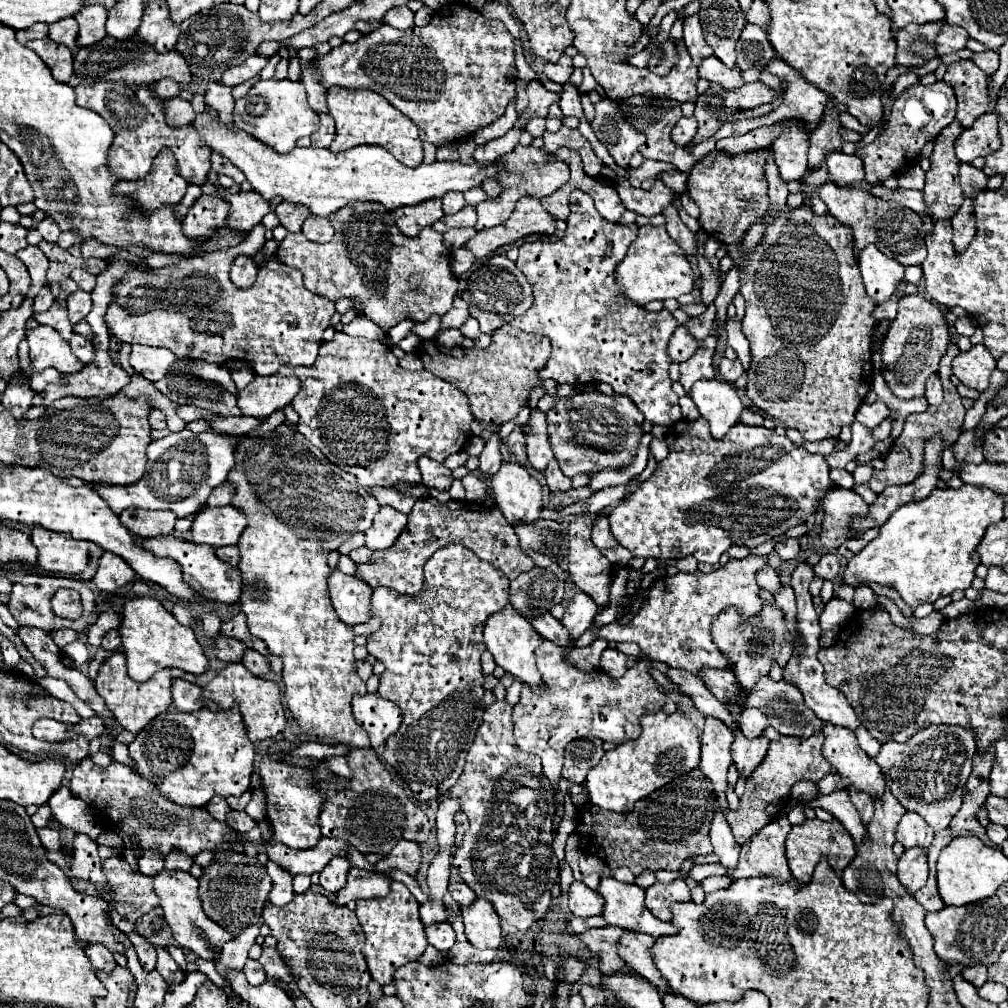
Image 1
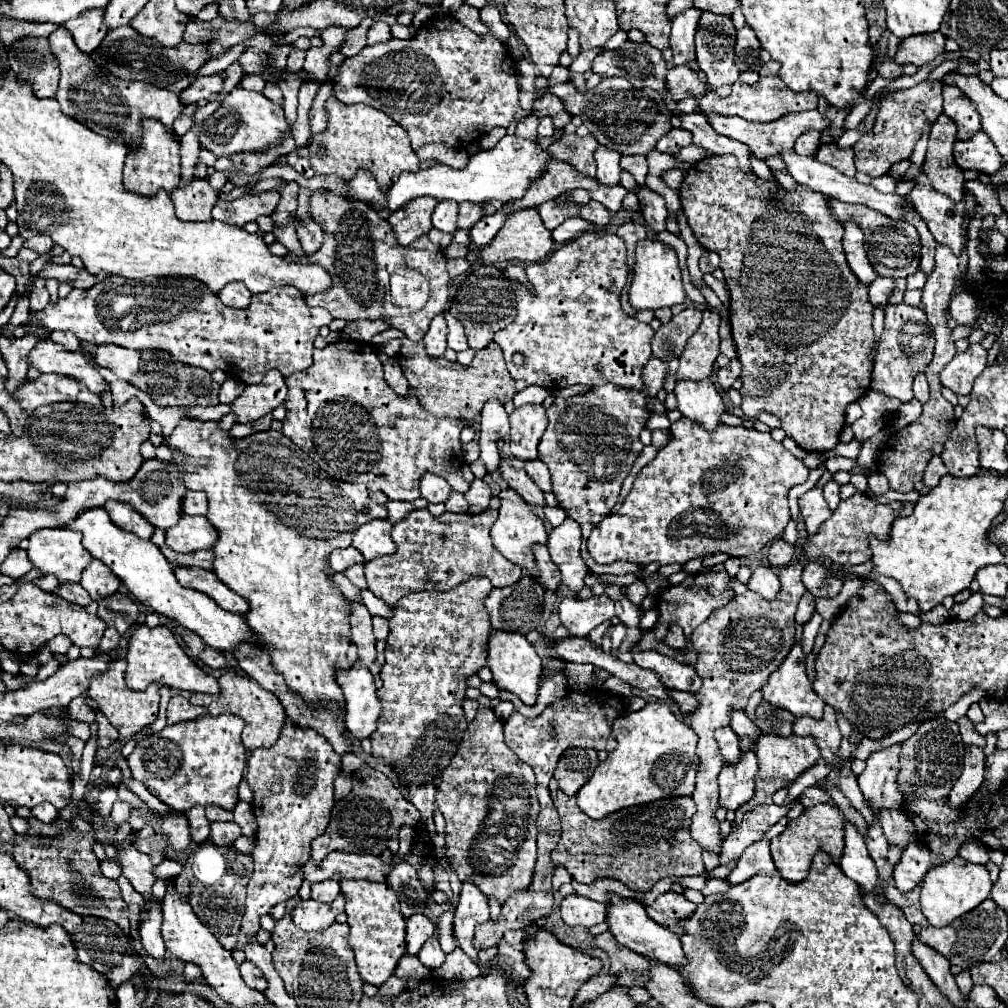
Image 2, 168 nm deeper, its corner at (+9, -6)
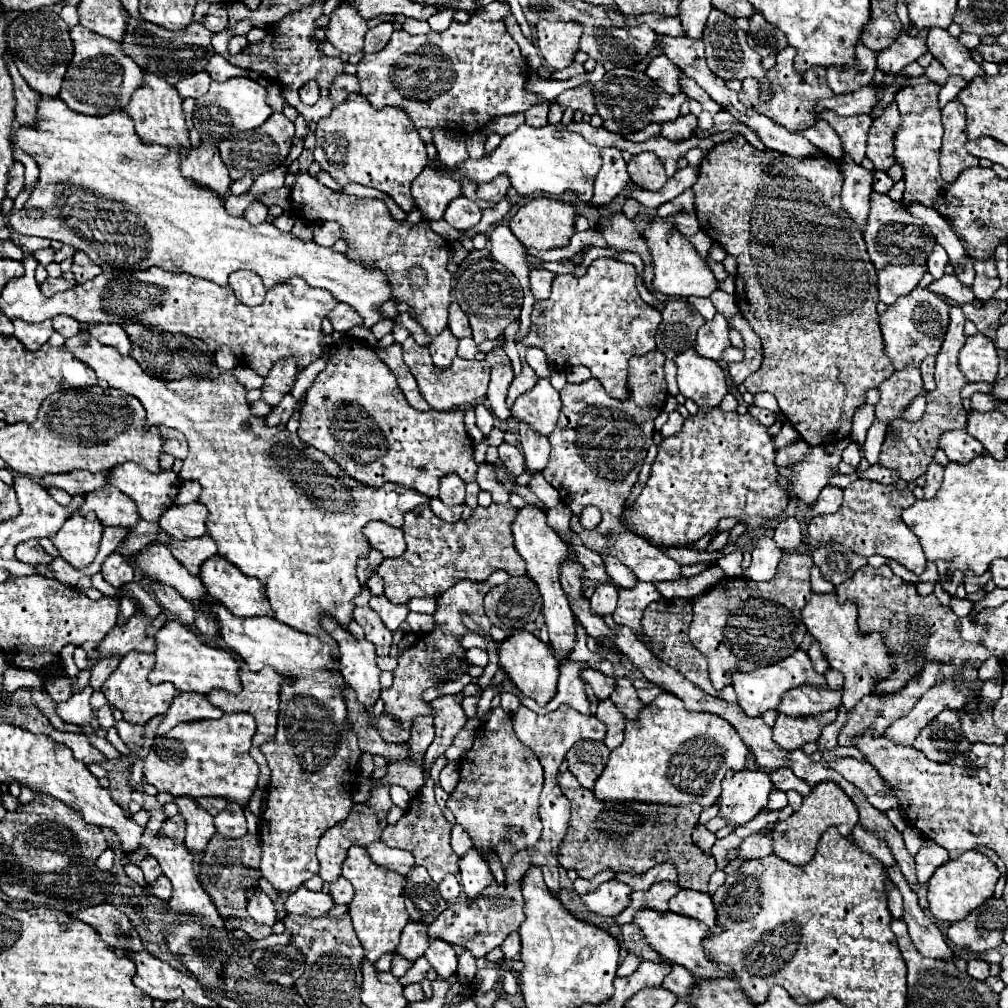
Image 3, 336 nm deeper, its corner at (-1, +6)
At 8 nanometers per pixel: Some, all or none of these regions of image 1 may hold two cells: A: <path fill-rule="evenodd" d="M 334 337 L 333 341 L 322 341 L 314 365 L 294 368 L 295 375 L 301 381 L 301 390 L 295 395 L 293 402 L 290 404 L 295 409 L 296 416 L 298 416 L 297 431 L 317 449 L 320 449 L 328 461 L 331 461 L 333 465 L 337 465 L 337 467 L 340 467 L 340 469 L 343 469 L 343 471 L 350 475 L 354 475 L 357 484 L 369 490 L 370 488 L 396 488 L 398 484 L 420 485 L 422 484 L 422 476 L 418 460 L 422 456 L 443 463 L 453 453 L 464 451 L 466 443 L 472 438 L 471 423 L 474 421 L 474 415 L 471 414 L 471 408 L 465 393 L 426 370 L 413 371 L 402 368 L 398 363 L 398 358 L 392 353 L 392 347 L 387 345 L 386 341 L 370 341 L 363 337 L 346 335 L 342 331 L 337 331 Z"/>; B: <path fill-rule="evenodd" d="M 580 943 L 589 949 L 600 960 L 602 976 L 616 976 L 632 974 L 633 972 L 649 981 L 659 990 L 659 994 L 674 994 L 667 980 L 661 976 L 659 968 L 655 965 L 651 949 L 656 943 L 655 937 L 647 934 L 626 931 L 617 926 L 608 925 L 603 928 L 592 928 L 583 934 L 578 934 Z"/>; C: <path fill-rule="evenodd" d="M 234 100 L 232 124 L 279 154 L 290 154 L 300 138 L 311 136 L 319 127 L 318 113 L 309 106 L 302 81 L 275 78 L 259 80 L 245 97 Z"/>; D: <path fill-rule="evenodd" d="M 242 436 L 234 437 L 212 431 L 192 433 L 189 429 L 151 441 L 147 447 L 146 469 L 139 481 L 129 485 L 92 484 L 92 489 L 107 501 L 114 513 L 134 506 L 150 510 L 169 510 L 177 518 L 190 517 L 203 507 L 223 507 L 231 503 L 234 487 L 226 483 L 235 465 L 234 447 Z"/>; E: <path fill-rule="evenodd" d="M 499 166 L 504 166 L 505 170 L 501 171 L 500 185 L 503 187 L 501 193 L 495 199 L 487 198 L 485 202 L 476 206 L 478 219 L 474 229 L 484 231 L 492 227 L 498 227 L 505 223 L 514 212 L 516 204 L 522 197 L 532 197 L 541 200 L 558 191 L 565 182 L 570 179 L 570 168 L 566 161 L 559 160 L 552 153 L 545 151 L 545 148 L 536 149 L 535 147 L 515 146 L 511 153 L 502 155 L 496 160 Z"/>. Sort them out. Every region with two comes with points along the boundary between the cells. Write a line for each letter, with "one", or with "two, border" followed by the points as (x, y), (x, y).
A: one
B: two, border (626, 931), (617, 945), (617, 952), (633, 971)
C: one
D: two, border (225, 482), (218, 484), (206, 496), (206, 505)
E: one

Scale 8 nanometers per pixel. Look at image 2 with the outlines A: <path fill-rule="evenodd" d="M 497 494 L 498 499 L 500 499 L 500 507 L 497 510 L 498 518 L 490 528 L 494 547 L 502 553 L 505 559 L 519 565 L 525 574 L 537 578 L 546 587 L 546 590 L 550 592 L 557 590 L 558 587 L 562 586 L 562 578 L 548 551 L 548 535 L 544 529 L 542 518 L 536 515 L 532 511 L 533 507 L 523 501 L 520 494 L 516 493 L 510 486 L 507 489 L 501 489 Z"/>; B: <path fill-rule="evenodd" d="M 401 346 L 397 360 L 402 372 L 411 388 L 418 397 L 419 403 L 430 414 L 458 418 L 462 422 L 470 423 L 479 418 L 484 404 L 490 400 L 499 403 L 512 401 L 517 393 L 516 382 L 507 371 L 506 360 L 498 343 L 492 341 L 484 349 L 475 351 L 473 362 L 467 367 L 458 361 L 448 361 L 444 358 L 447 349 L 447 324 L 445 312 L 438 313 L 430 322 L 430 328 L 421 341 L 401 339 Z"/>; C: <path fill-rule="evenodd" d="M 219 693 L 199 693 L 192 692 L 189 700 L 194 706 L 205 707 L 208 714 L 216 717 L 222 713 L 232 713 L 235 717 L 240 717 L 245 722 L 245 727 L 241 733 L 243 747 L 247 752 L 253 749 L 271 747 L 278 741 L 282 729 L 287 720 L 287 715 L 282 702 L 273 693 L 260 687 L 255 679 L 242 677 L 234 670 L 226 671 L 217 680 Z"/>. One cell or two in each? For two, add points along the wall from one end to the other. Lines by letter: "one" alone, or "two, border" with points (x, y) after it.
A: two, border (546, 544), (536, 543), (532, 547), (537, 577)
B: two, border (423, 340), (425, 351), (428, 354), (432, 357), (443, 356)
C: one

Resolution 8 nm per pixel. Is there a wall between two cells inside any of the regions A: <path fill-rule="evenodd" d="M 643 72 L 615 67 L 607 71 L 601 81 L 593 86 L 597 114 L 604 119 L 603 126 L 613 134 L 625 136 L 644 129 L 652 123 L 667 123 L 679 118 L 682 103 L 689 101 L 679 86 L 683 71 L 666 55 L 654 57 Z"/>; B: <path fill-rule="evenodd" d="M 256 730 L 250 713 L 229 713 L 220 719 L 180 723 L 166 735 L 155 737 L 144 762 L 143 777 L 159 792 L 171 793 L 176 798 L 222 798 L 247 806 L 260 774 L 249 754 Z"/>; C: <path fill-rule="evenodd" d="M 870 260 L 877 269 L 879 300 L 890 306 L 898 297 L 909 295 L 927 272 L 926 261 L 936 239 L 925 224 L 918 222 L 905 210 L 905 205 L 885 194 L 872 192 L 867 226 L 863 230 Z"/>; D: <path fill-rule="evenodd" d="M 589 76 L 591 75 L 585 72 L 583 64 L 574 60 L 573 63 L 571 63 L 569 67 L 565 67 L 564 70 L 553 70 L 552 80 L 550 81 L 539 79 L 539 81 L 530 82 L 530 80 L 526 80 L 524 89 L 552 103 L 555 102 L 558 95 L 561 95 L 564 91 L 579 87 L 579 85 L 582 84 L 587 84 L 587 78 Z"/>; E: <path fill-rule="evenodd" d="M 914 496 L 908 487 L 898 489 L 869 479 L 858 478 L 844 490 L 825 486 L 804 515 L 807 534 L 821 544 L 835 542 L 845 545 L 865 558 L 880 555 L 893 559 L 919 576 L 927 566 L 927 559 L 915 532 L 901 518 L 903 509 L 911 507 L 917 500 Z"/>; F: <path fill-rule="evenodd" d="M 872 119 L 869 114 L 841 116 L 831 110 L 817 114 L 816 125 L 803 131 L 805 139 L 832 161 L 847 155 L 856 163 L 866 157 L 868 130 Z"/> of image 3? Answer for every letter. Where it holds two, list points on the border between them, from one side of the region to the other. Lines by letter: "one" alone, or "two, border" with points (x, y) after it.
A: two, border (643, 72), (670, 94), (680, 92)
B: one
C: two, border (924, 266), (918, 264), (892, 264), (877, 271)
D: two, border (584, 72), (565, 80), (552, 79)
E: two, border (843, 490), (841, 505), (833, 513), (815, 516), (809, 524)
F: two, border (817, 118), (821, 118), (830, 125), (839, 137), (843, 151), (846, 154)

